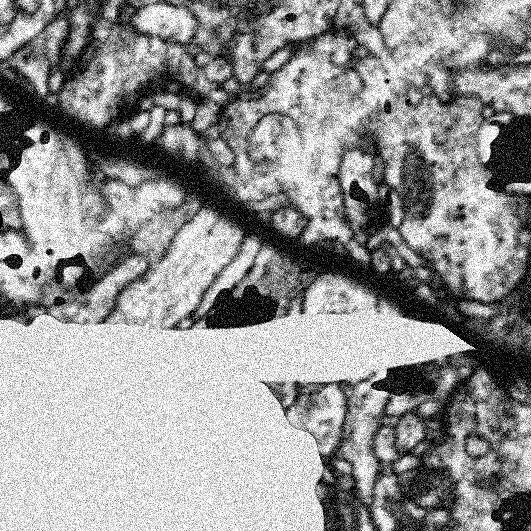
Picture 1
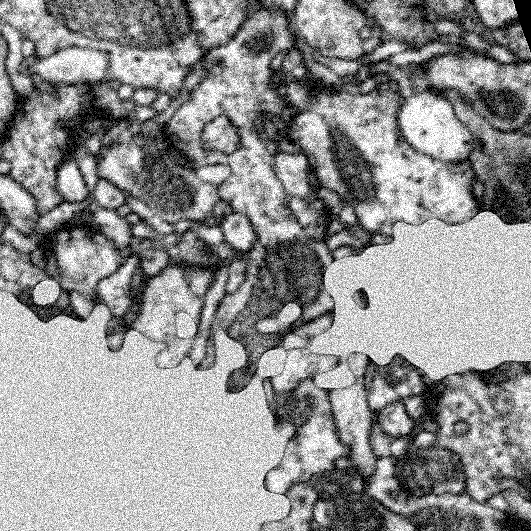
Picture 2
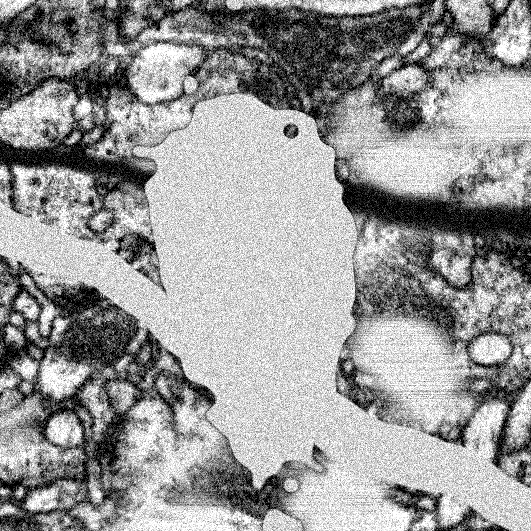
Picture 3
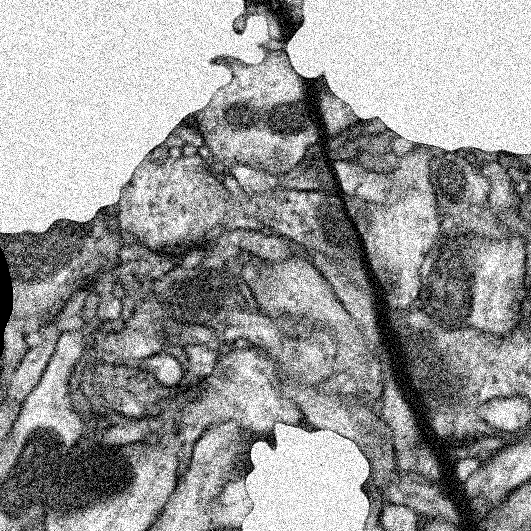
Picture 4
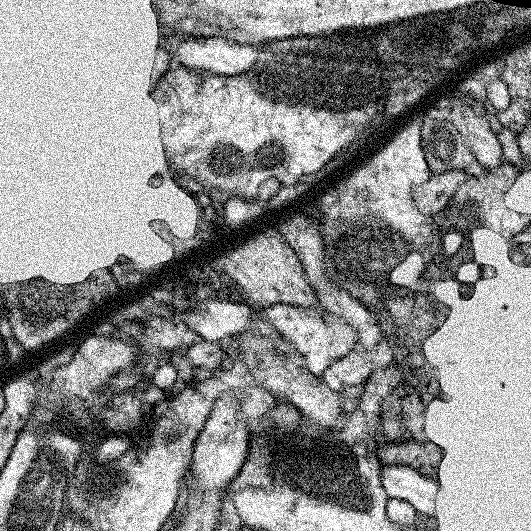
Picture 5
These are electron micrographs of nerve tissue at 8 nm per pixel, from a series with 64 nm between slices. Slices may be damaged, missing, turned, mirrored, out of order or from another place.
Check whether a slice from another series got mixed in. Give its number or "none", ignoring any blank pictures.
none

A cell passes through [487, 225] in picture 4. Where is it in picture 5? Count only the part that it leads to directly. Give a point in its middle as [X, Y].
[439, 190]

